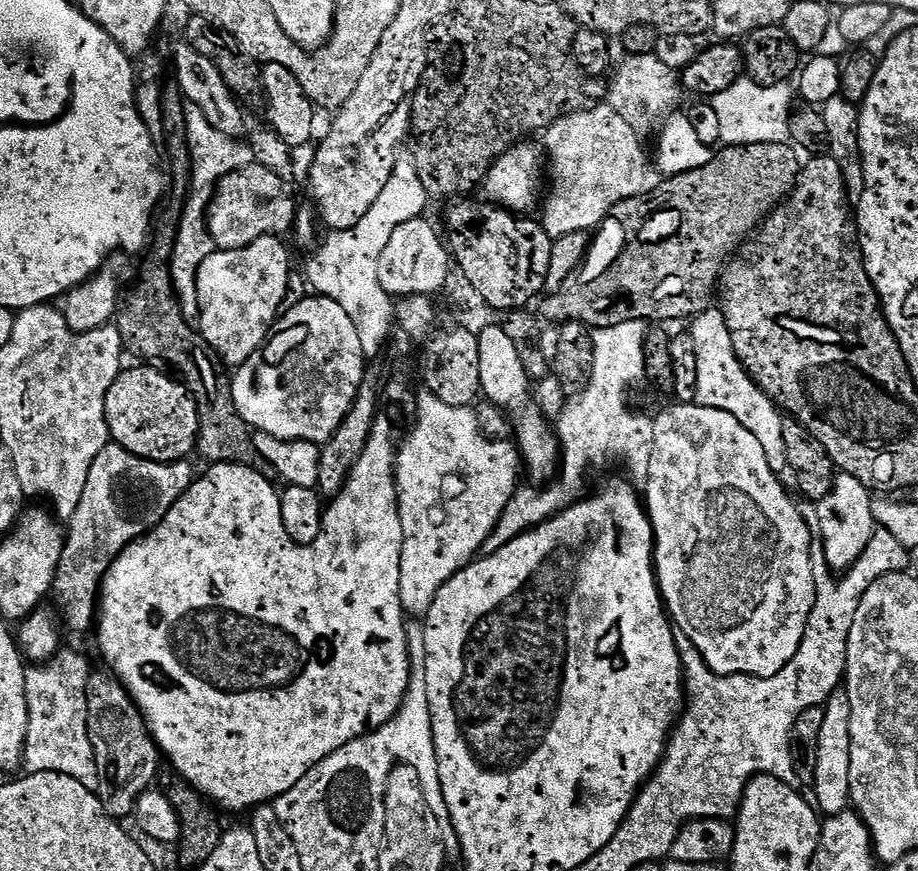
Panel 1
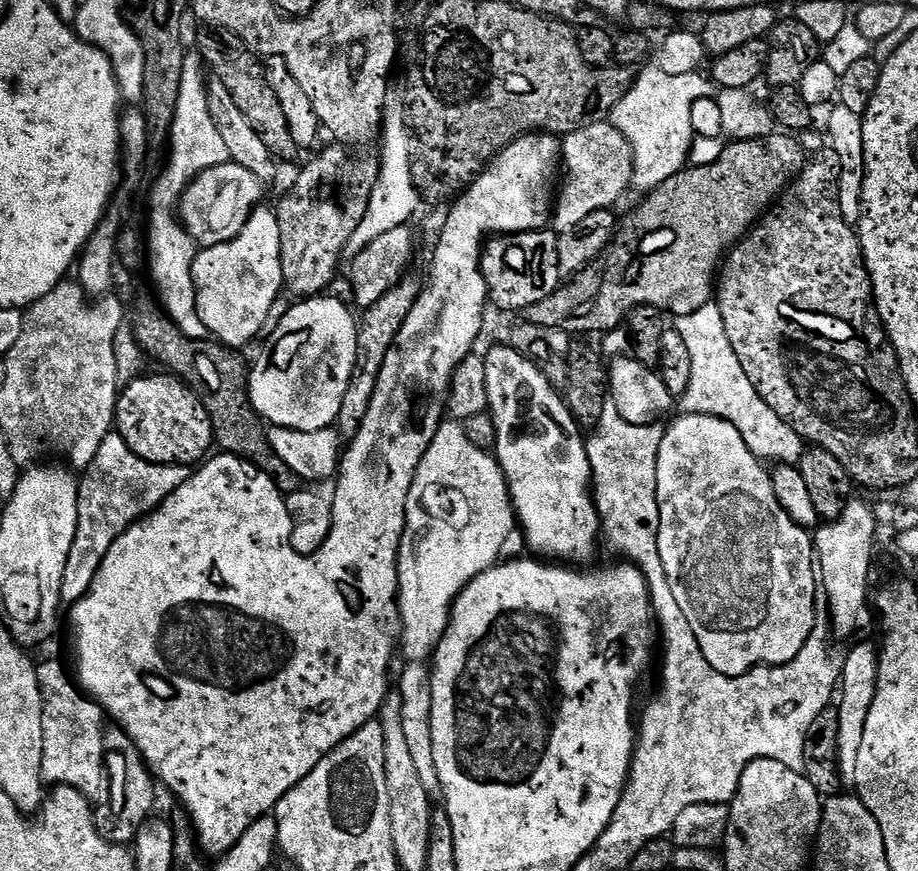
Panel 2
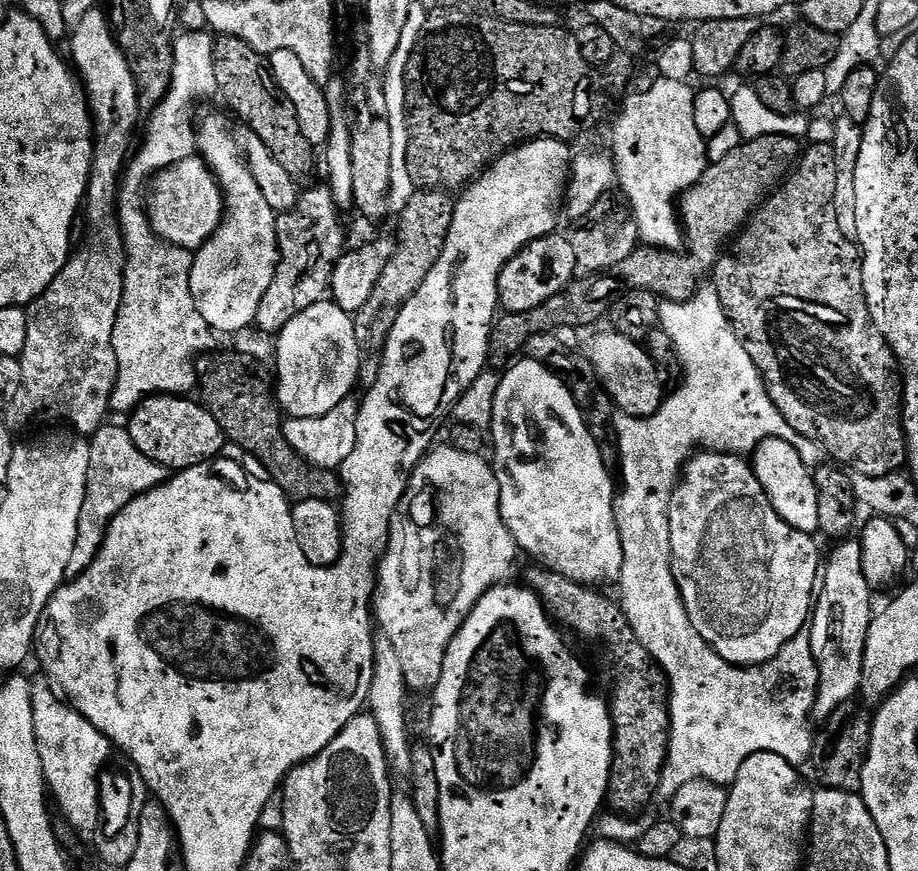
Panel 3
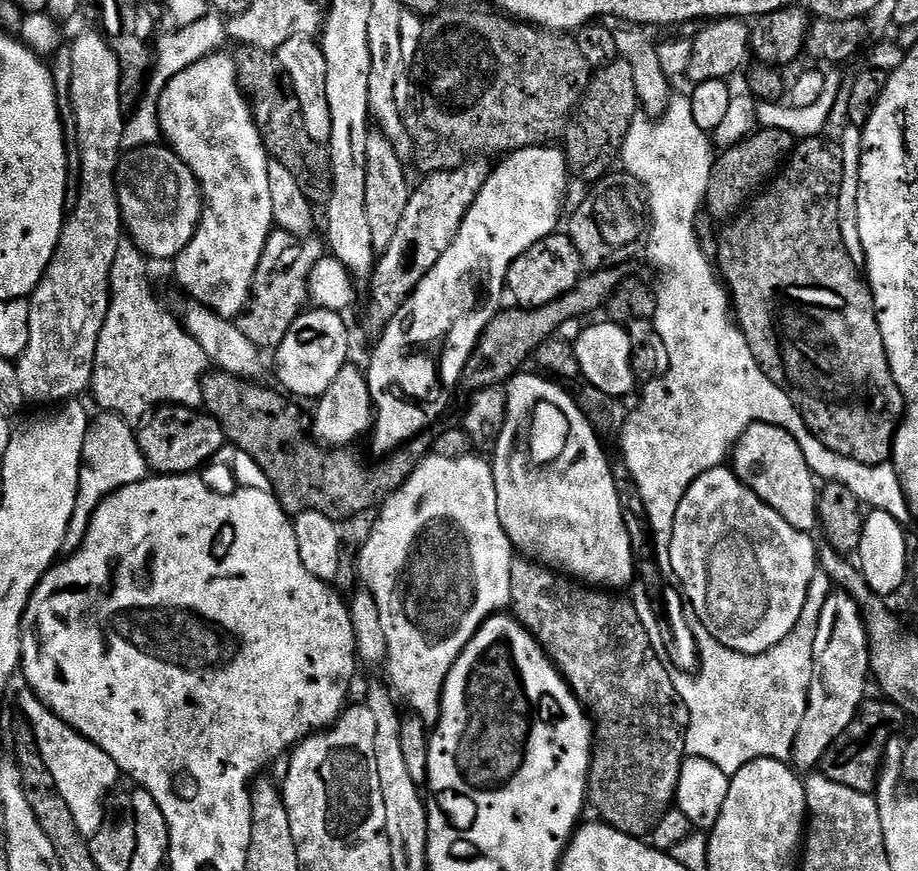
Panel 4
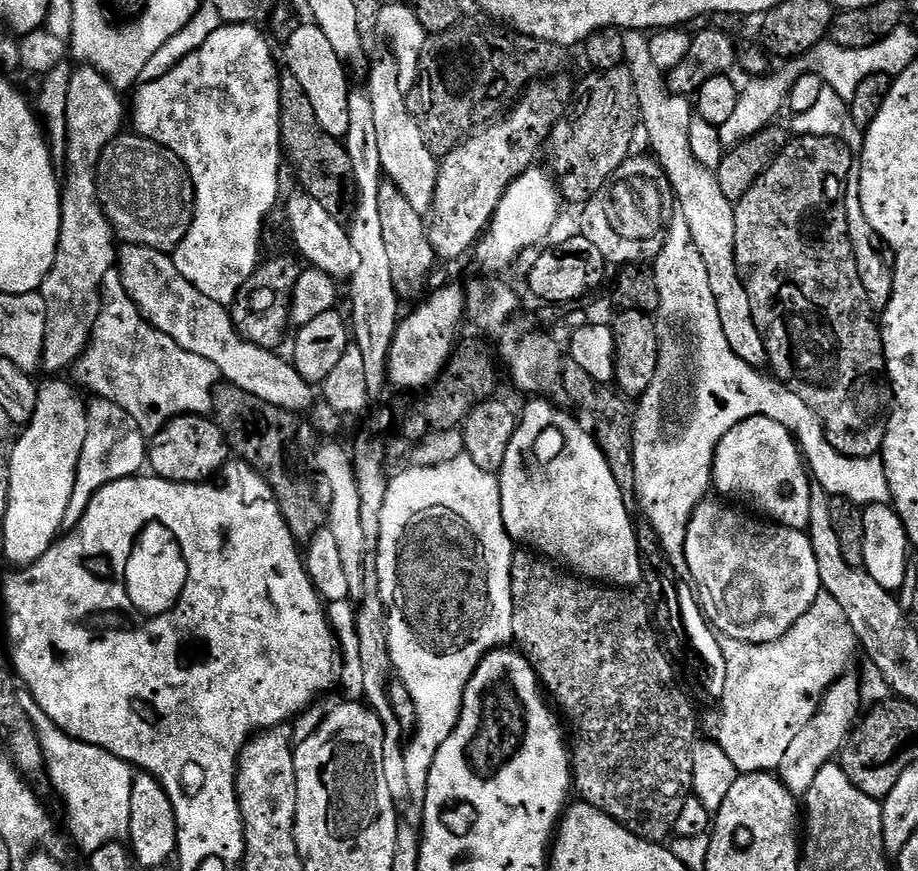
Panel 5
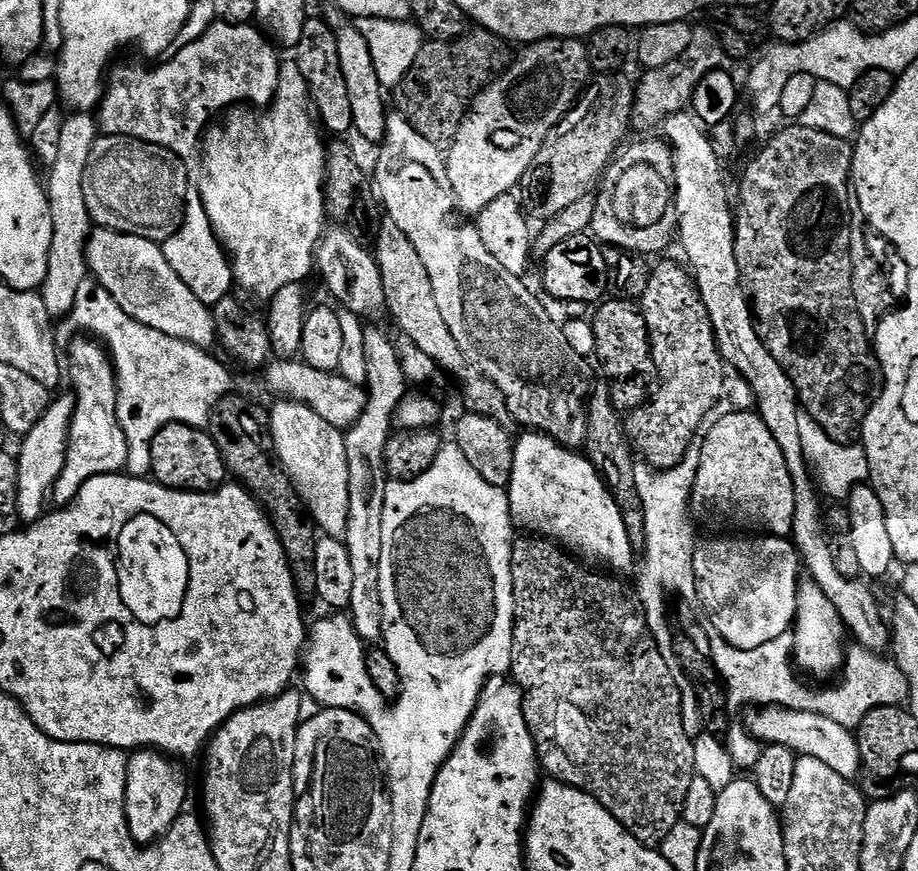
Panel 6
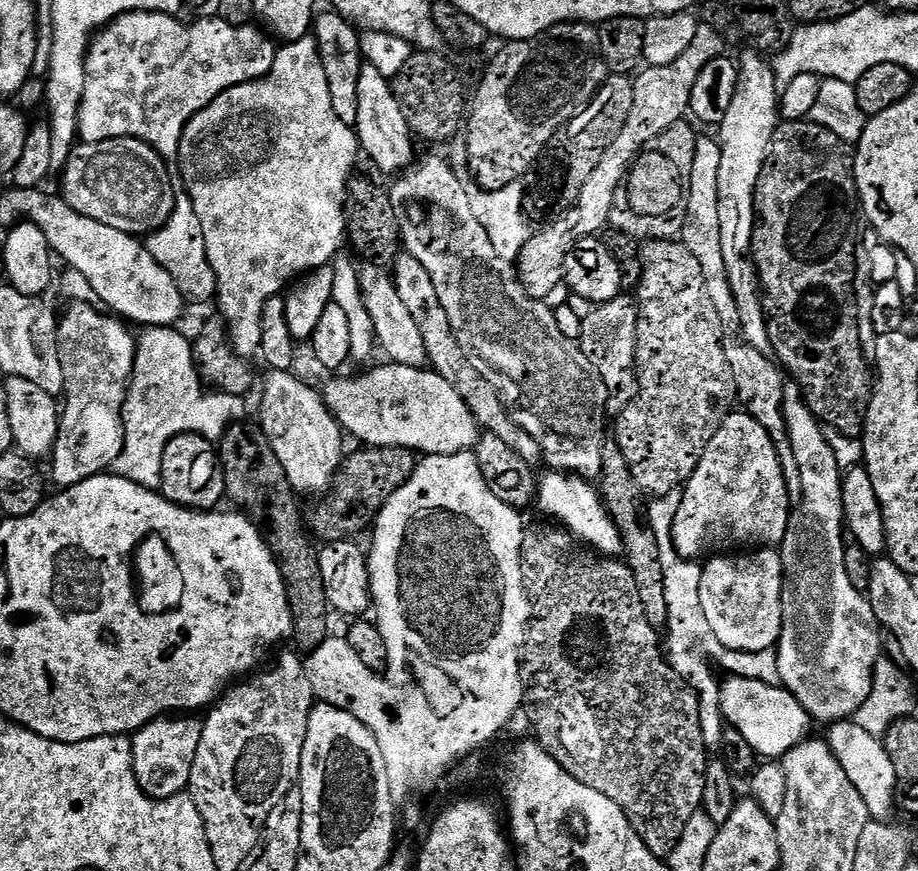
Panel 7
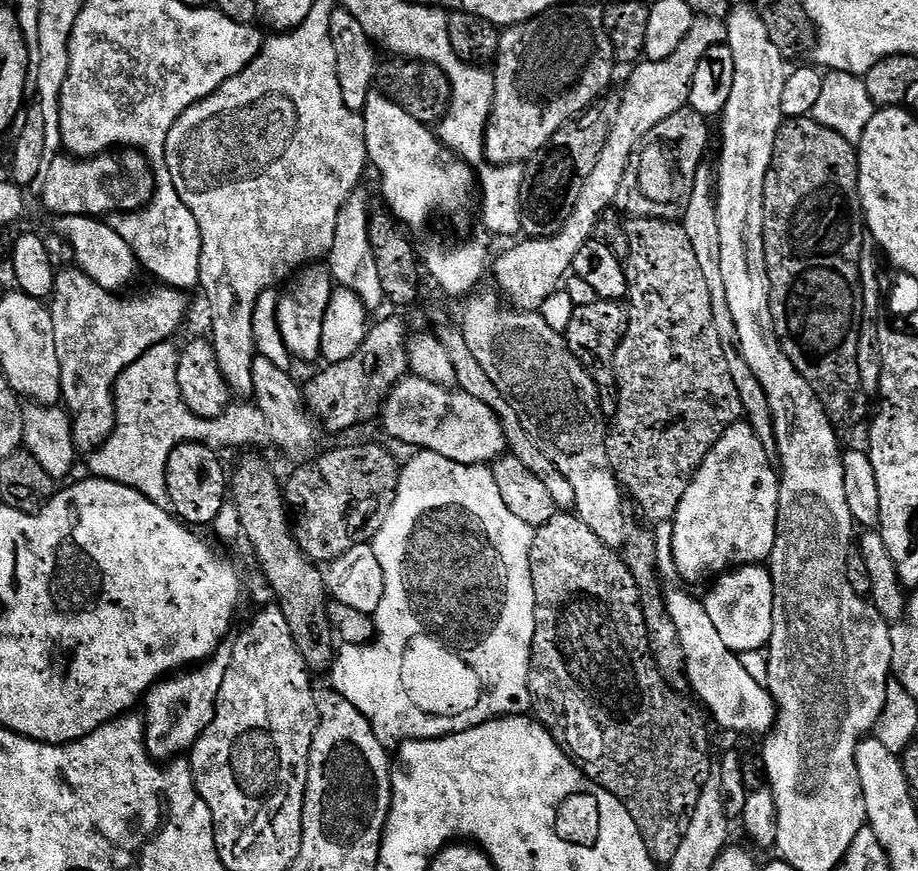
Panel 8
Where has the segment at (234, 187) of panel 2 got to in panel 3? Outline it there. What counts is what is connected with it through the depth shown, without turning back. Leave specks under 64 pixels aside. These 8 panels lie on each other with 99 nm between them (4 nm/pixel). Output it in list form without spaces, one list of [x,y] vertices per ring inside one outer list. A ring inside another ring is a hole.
[[[196,156],[164,169],[153,177],[147,197],[147,213],[152,228],[167,244],[189,250],[200,248],[220,229],[225,197],[211,169]]]

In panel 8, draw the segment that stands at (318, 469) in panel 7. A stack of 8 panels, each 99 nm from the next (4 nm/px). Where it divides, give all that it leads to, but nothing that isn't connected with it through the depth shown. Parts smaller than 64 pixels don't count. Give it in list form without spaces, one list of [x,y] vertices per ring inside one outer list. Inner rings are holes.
[[[257,355],[252,360],[251,374],[253,375],[254,385],[251,395],[252,402],[256,405],[256,408],[262,410],[262,414],[266,417],[267,424],[270,426],[271,441],[286,450],[288,455],[298,458],[297,460],[309,457],[318,438],[317,423],[304,409],[303,395],[299,383],[296,384],[290,376],[292,374],[287,369],[276,366],[261,355]]]

